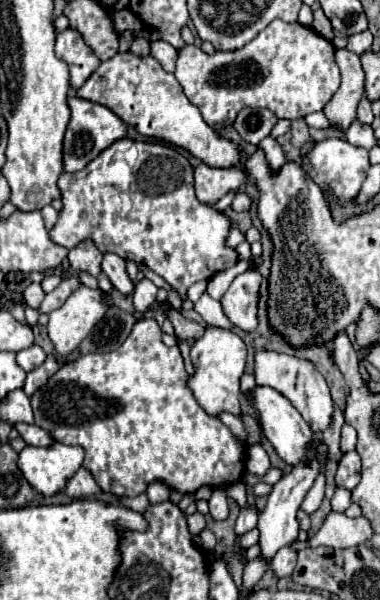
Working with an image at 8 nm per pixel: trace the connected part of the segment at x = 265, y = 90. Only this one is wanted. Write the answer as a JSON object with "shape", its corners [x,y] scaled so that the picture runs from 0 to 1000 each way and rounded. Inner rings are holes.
{"shape":[[[718,33],[676,63],[618,87],[566,87],[561,93],[539,90],[518,77],[482,77],[466,100],[461,130],[487,150],[487,160],[529,180],[539,203],[571,217],[587,217],[597,207],[613,207],[624,187],[645,177],[684,177],[713,183],[734,198],[782,200],[803,197],[818,187],[850,183],[855,173],[876,163],[892,147],[892,113],[882,103],[882,77],[792,40],[761,40],[745,33]]]}

